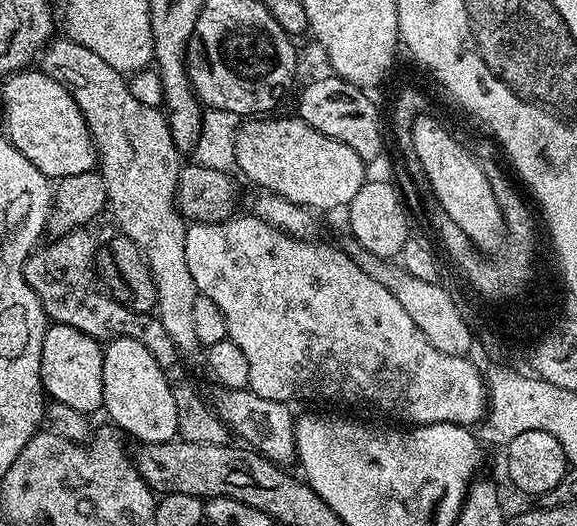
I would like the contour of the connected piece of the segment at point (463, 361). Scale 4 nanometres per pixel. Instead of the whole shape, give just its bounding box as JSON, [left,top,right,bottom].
[185,215,487,427]

